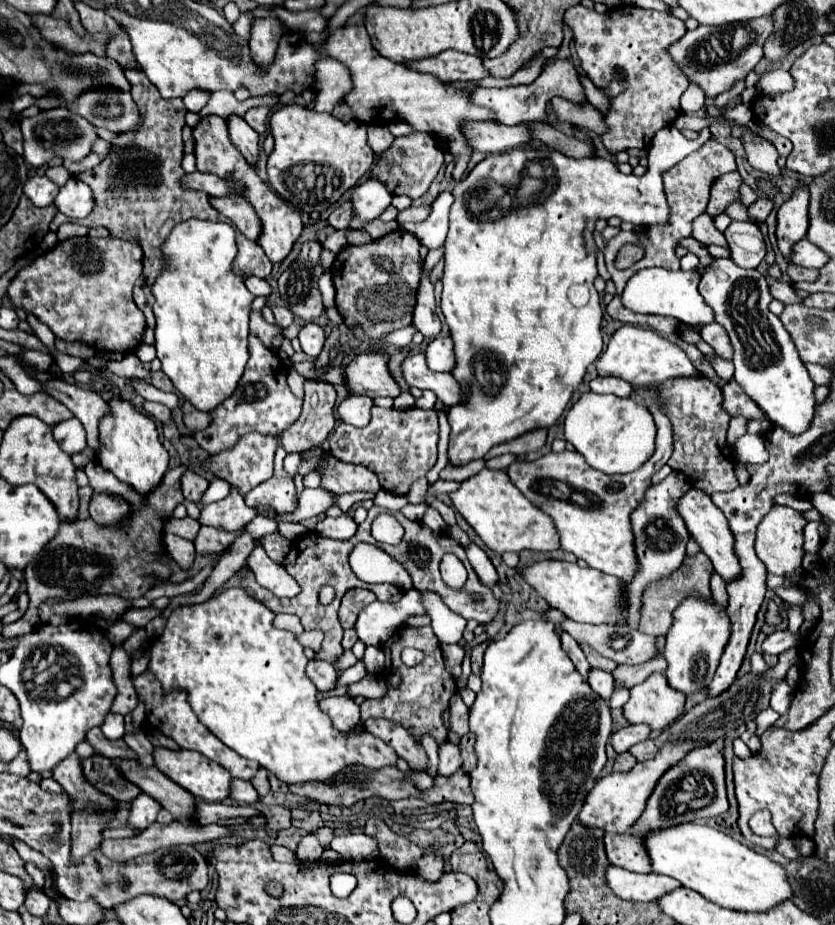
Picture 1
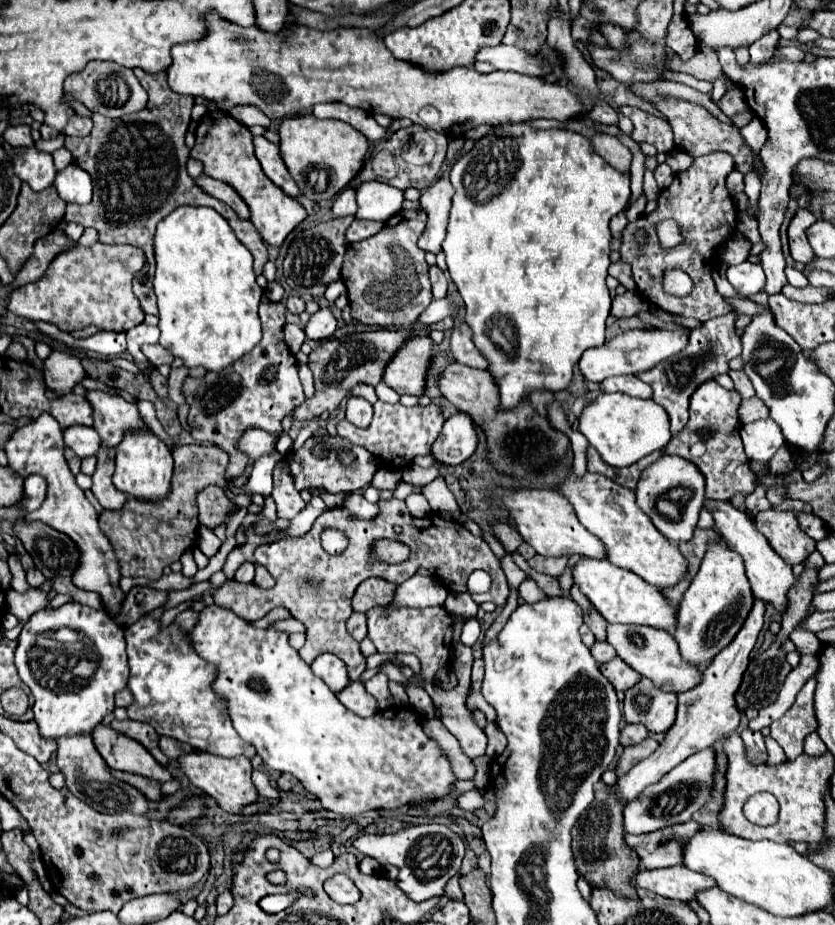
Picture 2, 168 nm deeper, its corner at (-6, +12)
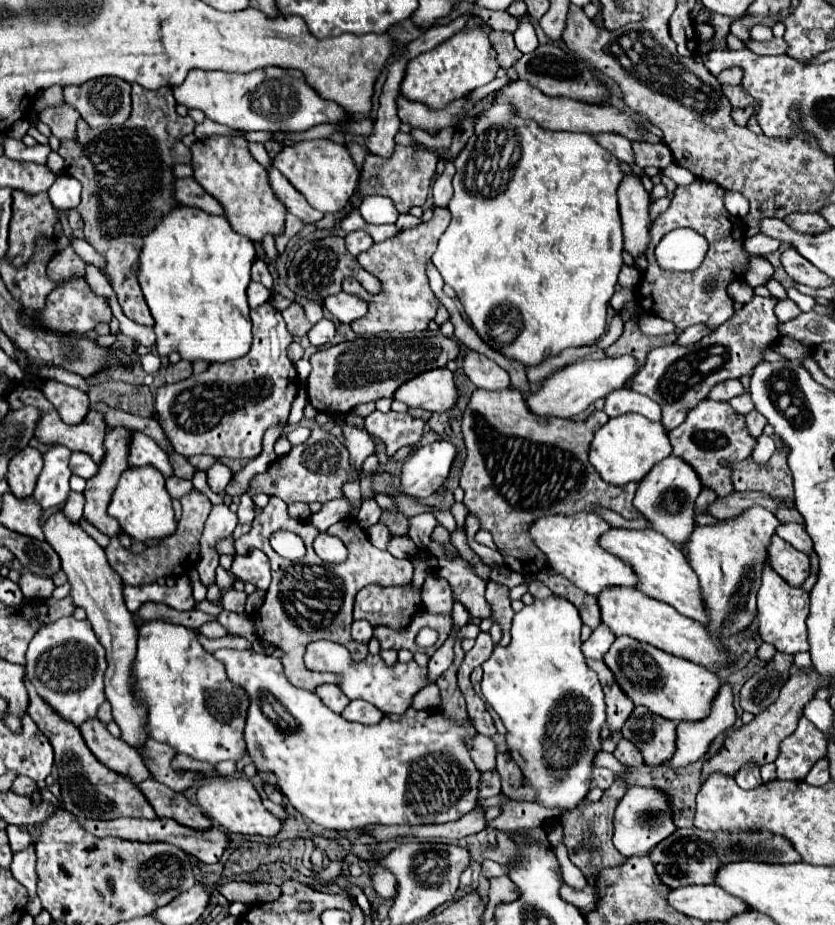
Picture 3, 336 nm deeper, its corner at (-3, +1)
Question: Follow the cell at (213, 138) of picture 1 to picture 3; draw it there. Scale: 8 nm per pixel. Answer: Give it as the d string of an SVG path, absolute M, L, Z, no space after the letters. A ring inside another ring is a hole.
M212 135L192 143L192 169L196 183L202 185L206 193L210 193L224 209L226 219L234 227L236 233L250 237L252 241L262 241L266 233L280 235L284 231L286 209L268 185L266 169L252 159L248 153L248 143L242 137L224 137Z

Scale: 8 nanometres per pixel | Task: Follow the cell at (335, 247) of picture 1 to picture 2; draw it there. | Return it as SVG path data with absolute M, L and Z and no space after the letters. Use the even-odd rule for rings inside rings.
M379 180L361 182L357 186L357 218L387 222L401 210L403 192Z

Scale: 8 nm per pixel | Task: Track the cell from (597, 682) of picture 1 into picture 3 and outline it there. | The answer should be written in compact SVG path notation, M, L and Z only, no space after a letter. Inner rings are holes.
M600 623L600 625L592 631L590 639L582 643L582 653L584 653L584 657L586 657L586 659L602 659L604 653L610 649L610 645L612 645L614 639L616 639L614 633L612 633L604 623Z

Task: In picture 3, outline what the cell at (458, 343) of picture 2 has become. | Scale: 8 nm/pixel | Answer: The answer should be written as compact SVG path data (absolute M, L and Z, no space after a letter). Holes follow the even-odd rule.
M468 351L468 355L464 357L464 371L468 375L468 379L480 387L480 389L506 389L510 387L510 377L508 373L496 365L494 361L490 361L488 357Z

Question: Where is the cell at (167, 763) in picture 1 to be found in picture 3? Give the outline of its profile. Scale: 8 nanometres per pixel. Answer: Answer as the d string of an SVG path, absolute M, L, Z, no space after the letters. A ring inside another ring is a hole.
M212 779L206 781L198 793L198 805L202 811L220 827L224 827L230 833L242 833L242 835L262 835L262 837L274 837L282 829L282 821L268 813L262 805L262 799L254 785L248 779Z

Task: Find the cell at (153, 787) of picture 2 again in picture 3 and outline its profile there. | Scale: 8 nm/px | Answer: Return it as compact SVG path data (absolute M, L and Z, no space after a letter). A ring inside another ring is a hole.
M148 779L138 785L146 799L152 803L154 811L158 817L168 817L178 821L184 827L196 829L196 831L206 831L212 829L212 821L202 813L200 807L192 805L184 793L176 793L168 789L166 785L160 785L156 779Z

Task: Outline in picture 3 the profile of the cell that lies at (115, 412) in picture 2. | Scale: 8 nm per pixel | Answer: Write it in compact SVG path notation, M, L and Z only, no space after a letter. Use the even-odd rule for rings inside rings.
M134 433L132 435L132 443L130 443L130 457L128 461L134 467L144 467L144 465L152 465L156 467L164 477L172 477L172 465L168 461L168 455L144 433Z

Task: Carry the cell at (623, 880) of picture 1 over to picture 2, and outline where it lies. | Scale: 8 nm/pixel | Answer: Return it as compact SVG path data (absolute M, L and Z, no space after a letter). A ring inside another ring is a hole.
M685 866L641 870L641 872L637 872L635 882L639 888L645 888L645 890L655 892L659 896L681 900L681 902L695 900L695 894L699 890L715 886L713 878L709 878L701 872L691 872Z

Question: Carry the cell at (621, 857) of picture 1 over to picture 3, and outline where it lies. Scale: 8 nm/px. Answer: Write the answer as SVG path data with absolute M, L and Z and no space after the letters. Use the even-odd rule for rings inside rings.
M696 827L690 829L676 829L668 839L658 843L650 857L656 865L656 871L660 879L672 887L684 887L684 885L714 885L712 877L716 875L716 869L720 865L728 865L732 861L764 861L764 863L798 863L802 857L792 847L788 839L774 833L762 833L762 831L748 831L738 835L728 833L710 833Z

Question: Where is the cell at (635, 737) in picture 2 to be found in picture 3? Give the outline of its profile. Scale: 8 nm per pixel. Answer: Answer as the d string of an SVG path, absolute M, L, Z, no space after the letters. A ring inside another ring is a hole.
M622 739L614 751L614 757L628 765L628 767L640 767L642 765L642 757L640 757L640 751L628 741L628 739Z

